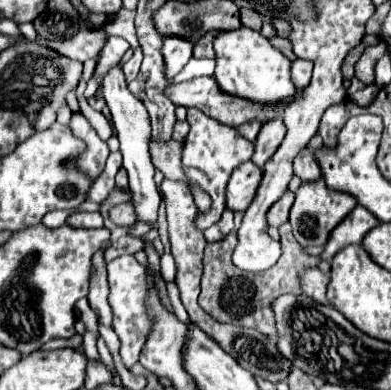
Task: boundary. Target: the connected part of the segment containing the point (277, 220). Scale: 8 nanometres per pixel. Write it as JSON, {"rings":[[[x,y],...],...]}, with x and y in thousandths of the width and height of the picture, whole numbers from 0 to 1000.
{"rings":[[[731,490],[731,500],[711,521],[701,521],[701,531],[691,531],[691,541],[685,541],[685,572],[696,582],[716,582],[721,572],[737,567],[737,546],[742,546],[747,515],[752,515],[752,495]]]}

